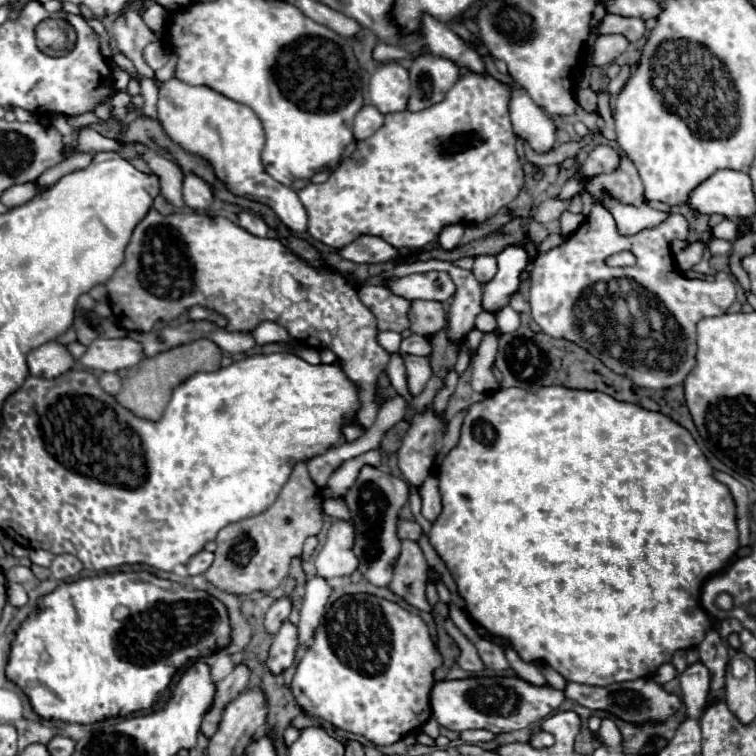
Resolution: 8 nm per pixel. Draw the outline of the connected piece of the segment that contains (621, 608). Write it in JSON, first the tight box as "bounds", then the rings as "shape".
{"bounds":[429,386,739,682],"shape":[[[549,386],[549,388],[541,388],[537,392],[525,392],[523,388],[499,388],[497,392],[489,394],[485,400],[473,404],[467,410],[467,414],[463,418],[463,426],[461,426],[459,444],[445,456],[445,460],[439,466],[439,494],[441,494],[441,500],[443,500],[443,512],[439,514],[439,518],[431,526],[429,542],[437,550],[437,554],[443,558],[443,562],[449,568],[449,572],[457,578],[459,596],[465,600],[465,606],[467,606],[471,618],[477,624],[481,624],[487,632],[491,632],[493,636],[505,638],[517,650],[517,654],[521,656],[523,662],[529,662],[529,664],[543,662],[543,664],[551,666],[553,670],[557,670],[565,680],[621,680],[621,682],[627,682],[627,680],[637,680],[637,678],[651,678],[661,664],[671,662],[671,656],[677,650],[697,646],[703,640],[705,632],[711,628],[709,614],[705,612],[705,608],[699,602],[701,588],[703,588],[707,576],[713,576],[713,574],[721,572],[729,564],[729,560],[733,558],[733,554],[739,548],[739,542],[737,542],[739,532],[737,532],[735,500],[731,498],[729,488],[713,478],[713,468],[707,462],[707,458],[703,456],[703,452],[697,446],[697,442],[693,440],[693,436],[683,426],[679,426],[677,422],[673,422],[669,416],[665,416],[661,412],[649,412],[649,410],[639,408],[635,404],[617,402],[615,398],[605,396],[603,392],[581,392],[581,390],[561,388],[561,386]]]}

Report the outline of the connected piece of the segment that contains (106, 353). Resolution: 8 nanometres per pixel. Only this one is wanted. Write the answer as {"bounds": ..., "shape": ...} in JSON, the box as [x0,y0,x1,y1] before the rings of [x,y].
{"bounds":[81,338,143,372],"shape":[[[113,338],[113,340],[93,340],[81,356],[81,364],[85,368],[101,370],[101,372],[117,372],[121,368],[135,366],[143,358],[141,344],[129,338]]]}

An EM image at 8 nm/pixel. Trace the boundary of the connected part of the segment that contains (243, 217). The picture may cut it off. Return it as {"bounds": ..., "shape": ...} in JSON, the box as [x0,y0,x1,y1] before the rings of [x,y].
{"bounds":[239,212,267,238],"shape":[[[241,212],[239,214],[239,226],[245,228],[247,232],[251,232],[253,236],[259,236],[259,238],[265,238],[267,236],[267,224],[263,222],[263,218],[259,216],[253,216],[249,212]]]}

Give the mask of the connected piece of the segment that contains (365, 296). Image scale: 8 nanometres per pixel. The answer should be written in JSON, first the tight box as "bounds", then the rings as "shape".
{"bounds":[359,286,411,332],"shape":[[[361,286],[359,298],[377,318],[379,330],[403,332],[409,328],[407,312],[411,308],[411,302],[403,296],[393,294],[387,286]]]}

